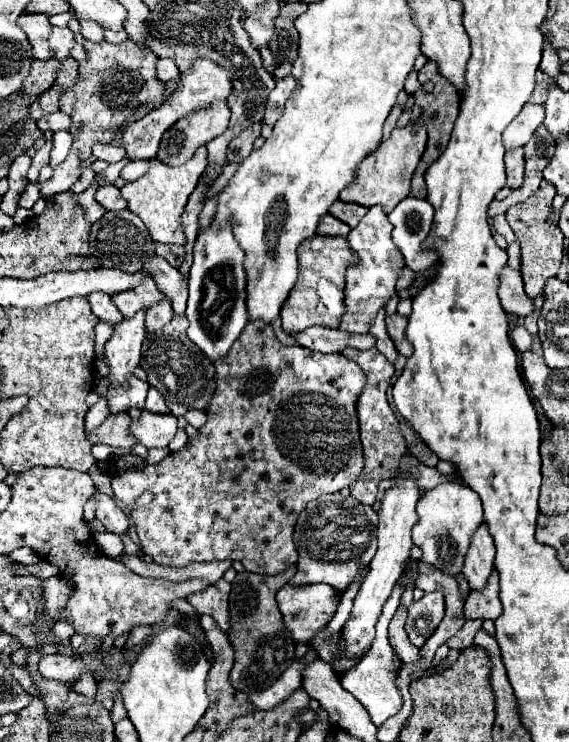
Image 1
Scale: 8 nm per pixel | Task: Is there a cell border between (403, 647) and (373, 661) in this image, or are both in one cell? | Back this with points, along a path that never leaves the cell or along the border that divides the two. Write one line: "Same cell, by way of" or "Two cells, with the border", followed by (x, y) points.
Two cells, with the border (401, 603), (388, 626), (388, 638), (395, 653), (405, 665)

